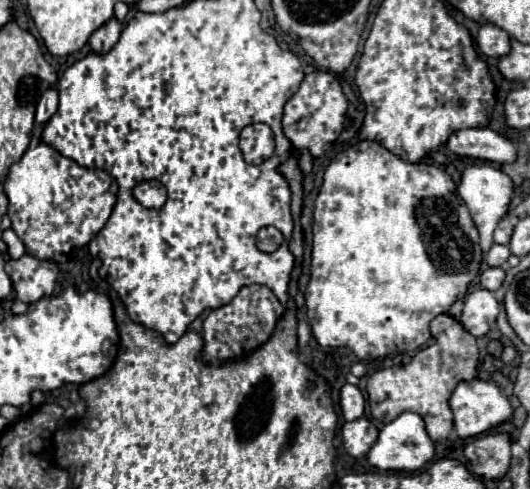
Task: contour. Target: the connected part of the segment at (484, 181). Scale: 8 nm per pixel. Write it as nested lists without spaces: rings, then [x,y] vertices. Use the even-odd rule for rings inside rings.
[[[478,163],[478,165],[470,165],[462,171],[460,183],[458,183],[458,195],[462,197],[462,201],[466,203],[466,207],[470,209],[470,215],[480,231],[480,247],[482,253],[488,253],[492,247],[492,231],[496,229],[498,221],[506,215],[508,211],[508,203],[512,197],[512,181],[506,173],[502,173],[500,169],[490,167],[488,163]]]

